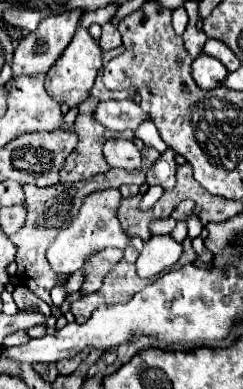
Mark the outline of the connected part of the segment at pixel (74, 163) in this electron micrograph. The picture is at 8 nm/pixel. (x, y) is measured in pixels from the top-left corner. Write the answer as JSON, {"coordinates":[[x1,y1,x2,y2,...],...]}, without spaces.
{"coordinates":[[90,96,79,105,74,131,78,133,80,141,76,149,68,155,66,165,60,171,60,181,64,183,76,183,82,179,90,179,92,175,106,173,110,169,102,153,102,147,110,137,116,137,118,133,110,133,92,117,98,102,98,99]]}

